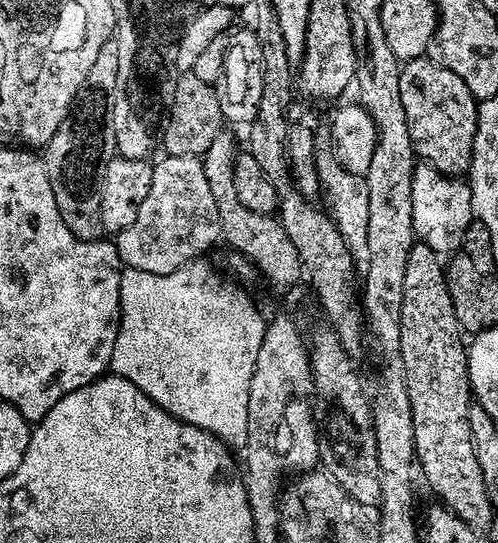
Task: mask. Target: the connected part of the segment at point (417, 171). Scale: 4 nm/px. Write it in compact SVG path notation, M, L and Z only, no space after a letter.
M418 163L413 171L412 228L414 237L434 253L457 251L465 240L470 219L474 216L470 191L461 178L449 178L437 169Z

